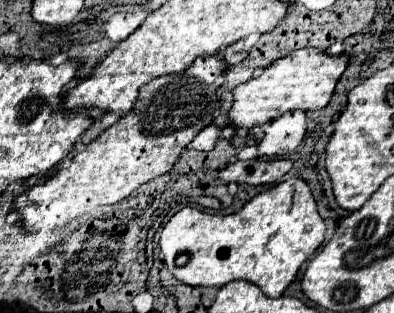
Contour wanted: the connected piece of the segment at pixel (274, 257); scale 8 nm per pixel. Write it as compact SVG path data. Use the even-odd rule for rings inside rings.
M290 177L276 187L250 199L240 211L232 215L210 215L194 207L180 209L164 227L160 235L160 249L170 273L192 287L222 287L230 281L244 279L256 283L266 297L280 297L284 289L294 281L300 265L322 245L326 225L316 211L316 201L306 181Z

